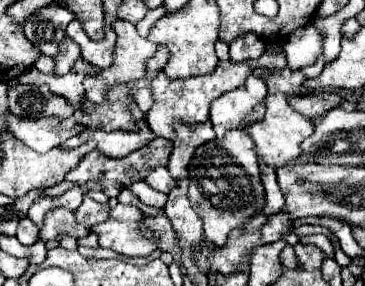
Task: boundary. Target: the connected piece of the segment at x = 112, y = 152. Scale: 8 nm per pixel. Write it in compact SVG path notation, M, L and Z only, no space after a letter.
M143 122L143 130L137 130L137 132L127 132L127 130L117 130L117 132L83 130L79 136L67 140L61 146L73 148L73 146L77 146L81 142L95 140L97 142L97 150L101 150L103 154L109 154L109 158L123 158L129 152L147 146L153 138L155 138L155 134L149 130L149 124Z

